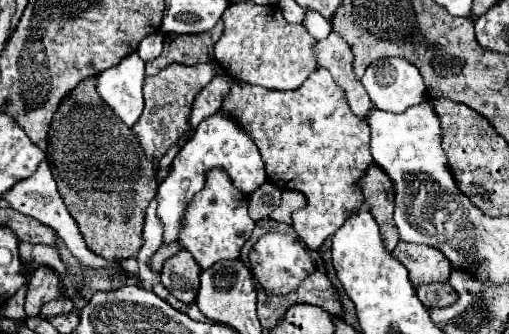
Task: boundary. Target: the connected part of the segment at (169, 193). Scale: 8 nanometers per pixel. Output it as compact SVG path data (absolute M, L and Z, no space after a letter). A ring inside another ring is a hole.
M224 110L214 112L212 116L204 118L192 140L188 140L184 144L184 148L176 154L168 176L162 180L162 184L158 186L156 192L156 200L158 200L158 208L156 208L156 216L162 224L164 230L164 244L170 242L178 242L178 234L182 230L182 222L184 222L184 214L192 202L192 198L204 188L206 184L206 174L212 168L222 168L230 182L244 194L252 194L254 190L258 190L264 182L268 182L266 170L264 170L264 162L260 156L260 150L256 146L256 142L252 140L252 136L236 122L234 116L230 116Z

